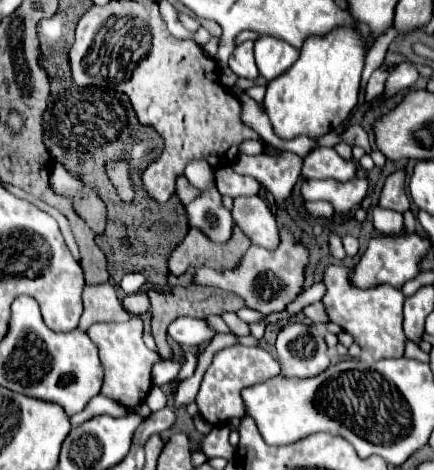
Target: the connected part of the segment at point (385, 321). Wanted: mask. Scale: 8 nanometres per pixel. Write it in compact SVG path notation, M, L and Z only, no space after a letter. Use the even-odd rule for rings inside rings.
M331 265L325 271L323 281L327 285L327 293L323 297L323 303L327 307L329 319L349 331L355 343L361 345L361 349L367 349L373 359L403 357L403 293L399 289L393 289L391 285L379 285L375 289L355 289L349 283L349 273L351 269L339 265Z

